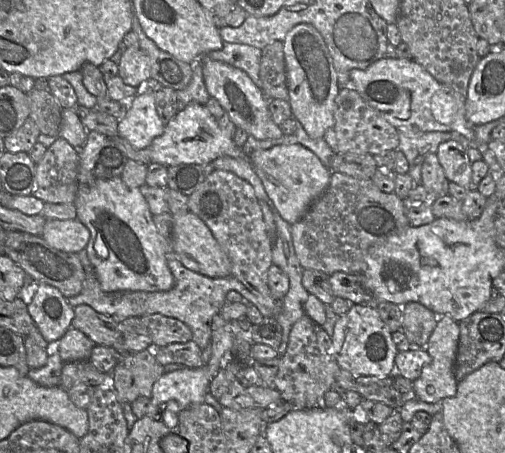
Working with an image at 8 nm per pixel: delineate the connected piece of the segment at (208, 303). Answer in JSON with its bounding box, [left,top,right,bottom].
[68,250,272,350]

